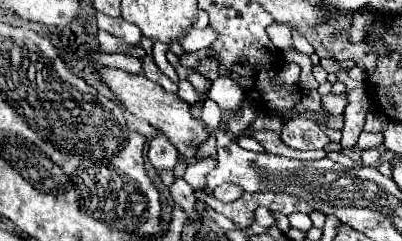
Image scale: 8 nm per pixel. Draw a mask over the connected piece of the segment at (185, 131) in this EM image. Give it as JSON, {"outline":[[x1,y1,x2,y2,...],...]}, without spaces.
{"outline":[[107,67,99,69,97,73,99,73,99,79,117,95,119,105,125,105,125,109,131,111,135,117,147,121,157,131,165,133,165,137,175,145,175,149,181,155,195,157,197,147,201,143,205,143,209,133,205,131,205,123,201,119,195,119,189,113,189,103,185,103,183,99,179,99,173,93,167,93,161,85,149,81,145,75,131,75,121,69,107,69]]}

